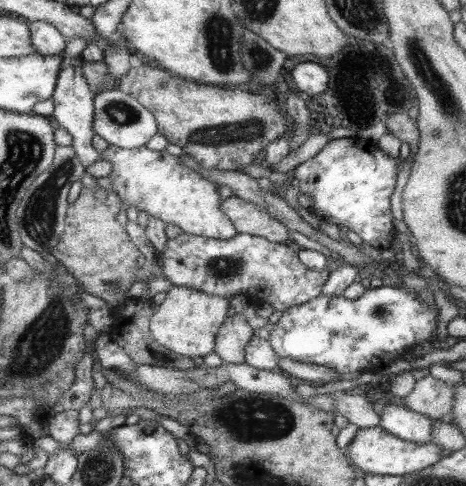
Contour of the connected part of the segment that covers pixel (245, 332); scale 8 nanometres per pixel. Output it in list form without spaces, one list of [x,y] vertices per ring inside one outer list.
[[[242,313],[226,319],[217,332],[216,354],[224,363],[242,364],[245,362],[245,348],[254,336],[254,329]]]

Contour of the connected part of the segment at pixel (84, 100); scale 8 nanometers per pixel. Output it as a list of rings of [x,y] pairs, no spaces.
[[[76,38],[68,40],[68,46],[64,51],[64,60],[62,60],[60,74],[57,79],[57,88],[52,95],[55,104],[54,113],[51,115],[61,128],[64,128],[72,135],[73,141],[71,147],[76,151],[78,158],[85,168],[96,159],[101,158],[101,153],[92,145],[94,136],[94,97],[95,92],[88,84],[83,75],[82,58],[79,56],[88,46],[86,38]]]

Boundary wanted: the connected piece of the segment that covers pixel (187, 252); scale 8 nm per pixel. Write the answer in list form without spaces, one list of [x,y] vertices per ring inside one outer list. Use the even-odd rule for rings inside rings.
[[[183,232],[176,238],[169,238],[159,254],[164,268],[160,274],[173,286],[196,288],[227,299],[231,294],[243,294],[254,300],[256,306],[271,303],[278,313],[320,296],[330,274],[326,269],[316,271],[302,265],[294,245],[242,233],[228,240],[218,240]]]

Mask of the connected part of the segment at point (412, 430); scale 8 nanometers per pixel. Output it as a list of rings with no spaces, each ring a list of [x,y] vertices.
[[[400,403],[386,404],[378,409],[379,426],[402,440],[422,444],[433,440],[433,419],[414,412]]]

